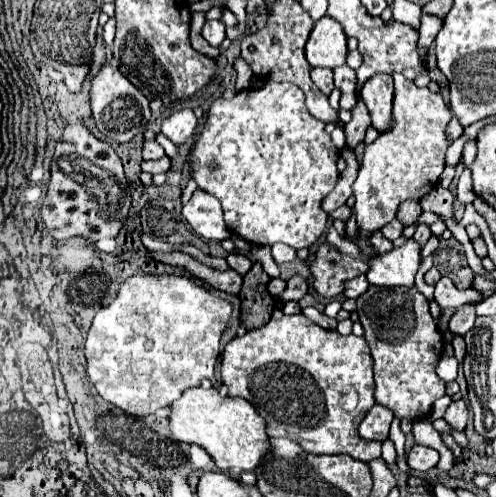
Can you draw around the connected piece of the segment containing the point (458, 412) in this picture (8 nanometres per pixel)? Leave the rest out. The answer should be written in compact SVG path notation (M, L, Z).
M458 399L458 401L452 401L450 407L446 409L444 413L444 419L458 431L462 431L466 427L466 421L468 421L468 407L464 403L464 399Z

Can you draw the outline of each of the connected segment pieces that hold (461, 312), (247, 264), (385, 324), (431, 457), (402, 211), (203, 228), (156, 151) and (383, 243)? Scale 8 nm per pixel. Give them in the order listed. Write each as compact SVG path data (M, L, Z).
M471 303L459 307L449 321L449 330L461 336L470 331L476 320L475 308Z
M230 253L228 257L226 257L226 261L228 261L228 265L236 271L236 273L240 273L242 277L250 271L250 267L252 267L252 261L246 257L246 255L242 255L242 253Z
M374 285L368 287L368 291L358 297L358 309L356 309L360 315L360 323L364 327L364 337L370 345L372 359L374 359L376 403L392 409L400 421L402 419L410 419L410 421L428 419L426 415L430 415L434 401L446 393L446 383L436 375L436 367L438 367L440 357L444 353L444 337L442 337L436 321L430 315L428 299L416 287L402 293L404 297L400 297L398 293L392 293L396 297L382 297L386 293L392 293L392 291L382 289L382 287L374 287Z
M414 445L412 451L408 453L408 467L412 471L428 471L432 467L436 467L440 461L438 451L430 449L430 447L422 447L422 445Z
M404 201L398 209L398 219L402 225L414 225L420 215L422 215L422 209L418 201Z
M196 189L192 199L182 209L184 219L190 223L194 233L210 241L222 241L230 237L230 231L222 219L222 205L210 193Z
M146 141L144 143L144 159L150 161L150 159L160 159L160 157L164 157L164 149L156 141Z
M380 230L375 231L369 239L369 242L373 246L374 250L378 254L387 253L394 248L391 241L386 239Z

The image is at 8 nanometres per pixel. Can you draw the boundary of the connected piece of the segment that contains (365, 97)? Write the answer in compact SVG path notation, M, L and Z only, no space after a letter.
M378 73L372 79L368 79L362 89L360 89L360 99L366 103L370 117L372 117L372 127L378 131L388 131L392 119L392 93L394 93L394 83L390 73Z

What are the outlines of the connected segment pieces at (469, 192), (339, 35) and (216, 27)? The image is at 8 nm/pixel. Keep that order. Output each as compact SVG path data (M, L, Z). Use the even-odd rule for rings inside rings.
M464 167L457 185L457 199L466 205L472 203L476 197L472 185L471 171L468 167Z
M324 17L314 23L314 29L306 43L306 59L312 67L336 69L346 65L348 45L346 35L332 17Z
M218 19L214 21L206 21L202 27L202 37L212 45L212 47L220 47L220 43L226 37L226 25Z

